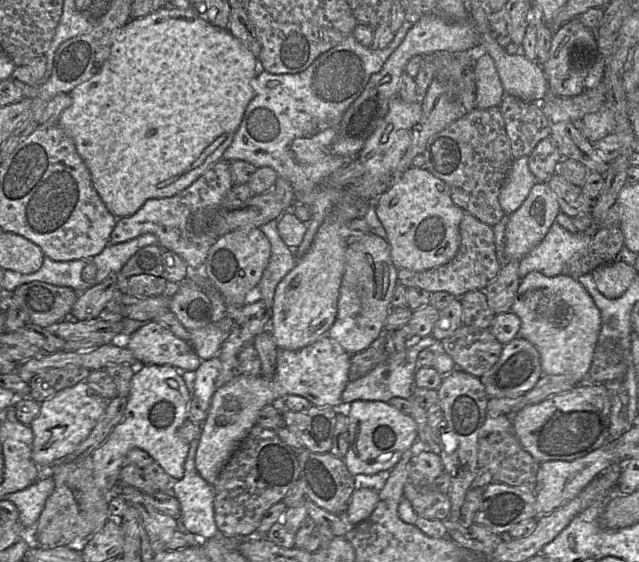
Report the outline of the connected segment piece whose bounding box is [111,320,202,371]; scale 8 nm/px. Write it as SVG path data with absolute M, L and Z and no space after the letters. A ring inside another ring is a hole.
M154 320L143 323L130 336L119 333L111 343L127 347L145 365L170 365L195 371L202 361L189 342L178 338Z

